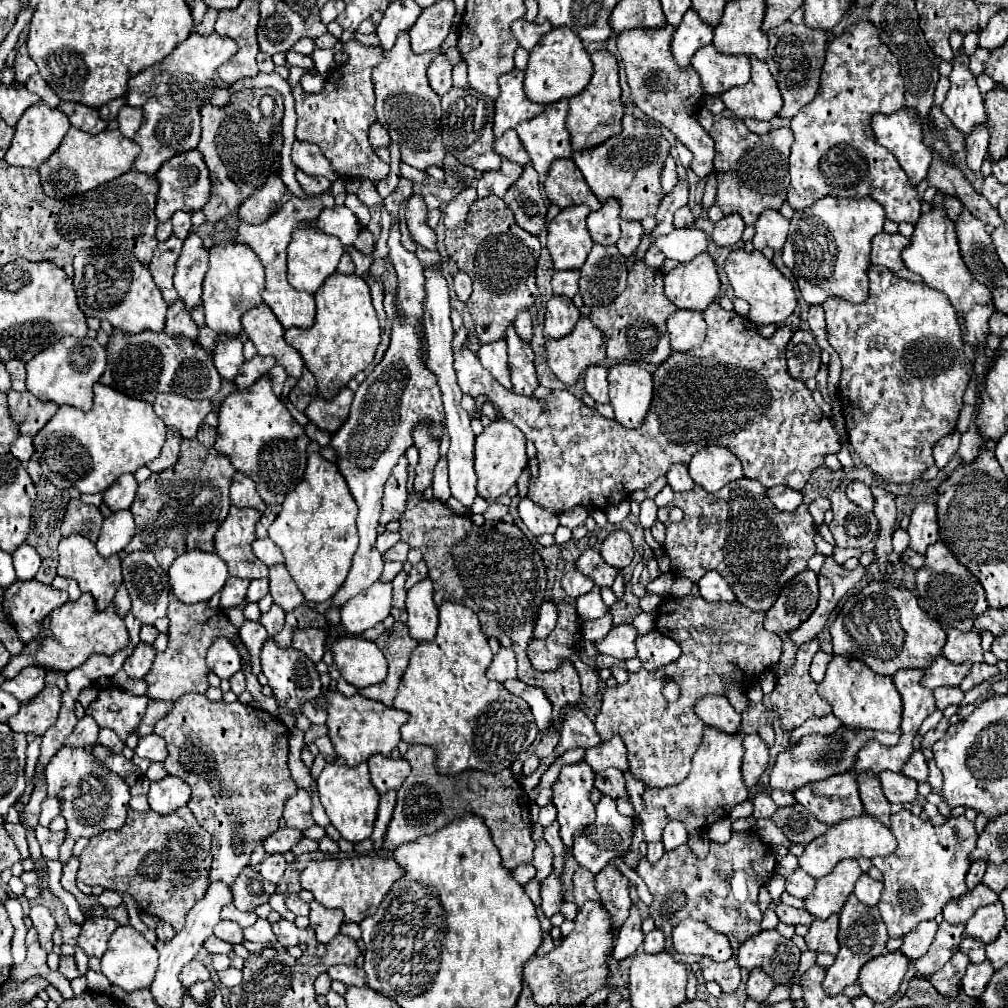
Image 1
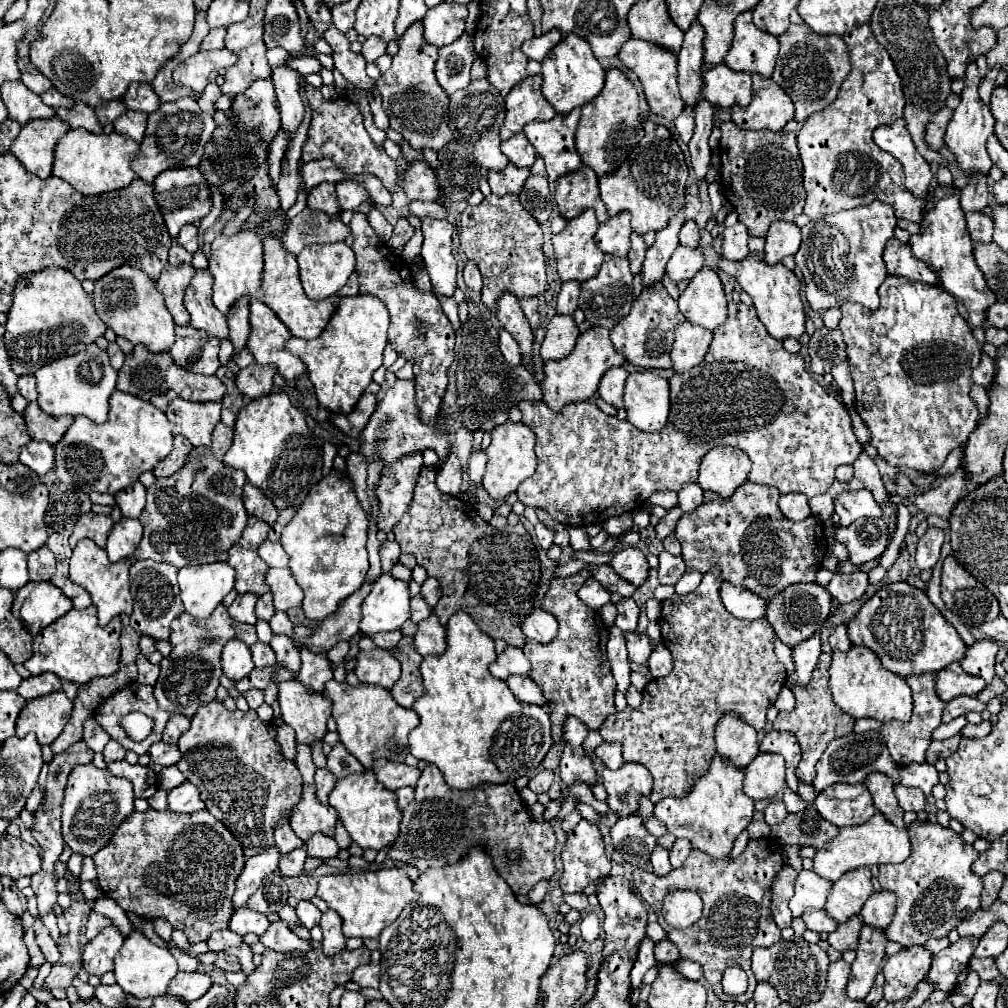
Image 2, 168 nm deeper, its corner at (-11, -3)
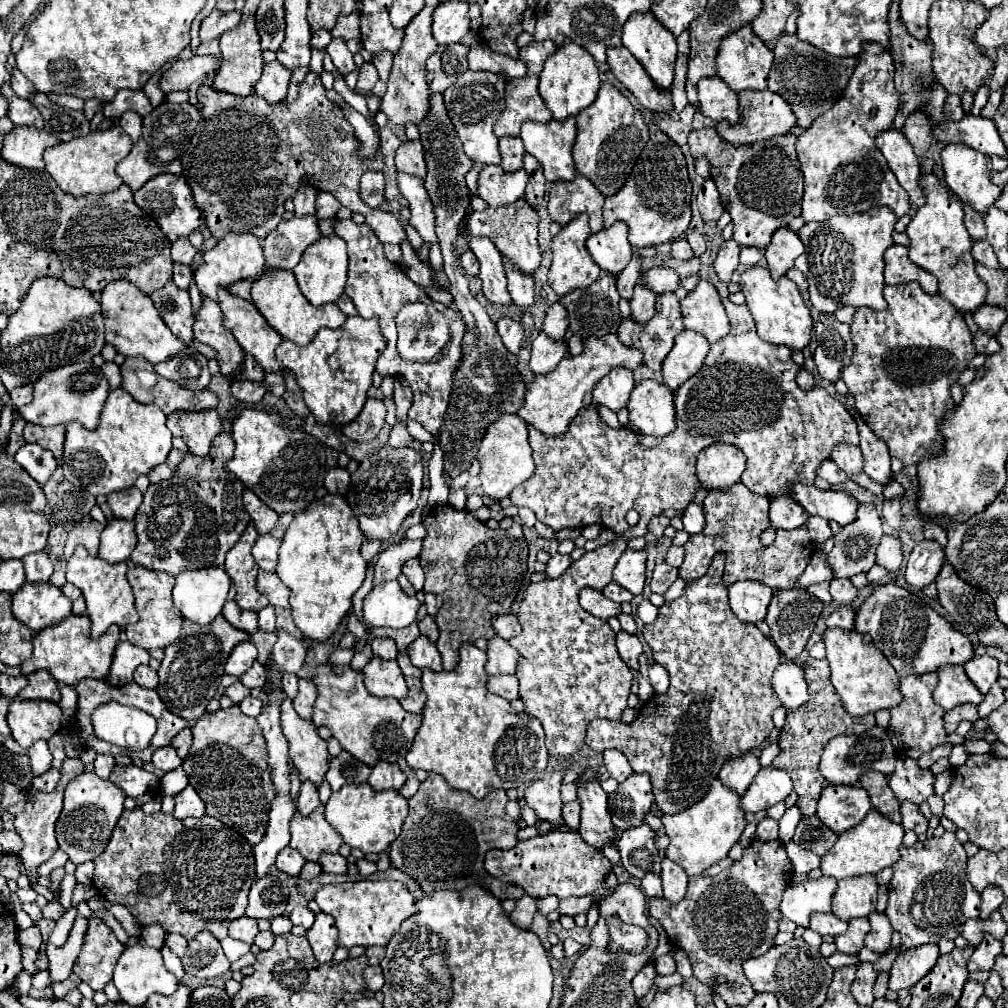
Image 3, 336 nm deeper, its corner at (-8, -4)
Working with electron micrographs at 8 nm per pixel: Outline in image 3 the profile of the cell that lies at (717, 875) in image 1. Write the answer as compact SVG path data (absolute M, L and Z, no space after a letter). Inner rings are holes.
M755 839L731 869L721 871L717 877L689 877L683 901L669 903L665 897L651 897L649 915L661 921L673 949L683 949L687 953L693 975L705 983L711 993L719 995L727 1005L743 1007L751 1001L755 991L741 965L751 957L763 955L773 945L779 931L779 903L791 873L793 867L781 841ZM719 975L725 977L729 985L717 983L715 977Z

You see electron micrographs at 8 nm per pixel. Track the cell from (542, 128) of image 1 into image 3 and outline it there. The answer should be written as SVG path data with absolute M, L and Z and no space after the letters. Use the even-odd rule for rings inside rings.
M575 117L549 123L525 121L525 125L521 125L521 139L525 143L525 151L531 153L541 163L545 179L551 183L573 181L573 177L577 175L571 157L575 135L577 135Z

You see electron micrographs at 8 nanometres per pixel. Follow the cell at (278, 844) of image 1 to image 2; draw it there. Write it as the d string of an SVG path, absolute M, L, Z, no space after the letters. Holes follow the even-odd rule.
M322 834L312 836L304 846L308 848L308 856L320 858L320 860L334 858L334 856L338 856L338 850L340 850L334 838L328 838L328 836L322 836Z

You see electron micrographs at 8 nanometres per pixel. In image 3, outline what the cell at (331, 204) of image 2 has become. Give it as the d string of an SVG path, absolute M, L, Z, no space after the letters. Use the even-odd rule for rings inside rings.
M319 191L319 193L317 193L317 213L315 213L315 215L317 215L319 219L335 217L341 207L343 207L343 205L341 205L331 193L327 193L327 191Z

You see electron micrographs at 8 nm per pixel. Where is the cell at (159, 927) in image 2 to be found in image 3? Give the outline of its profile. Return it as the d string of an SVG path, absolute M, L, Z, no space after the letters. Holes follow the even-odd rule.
M153 923L153 925L143 927L143 933L141 933L143 941L145 941L147 945L151 945L151 947L157 947L157 949L163 947L165 935L167 935L167 933L165 933L165 929L163 929L159 923Z

